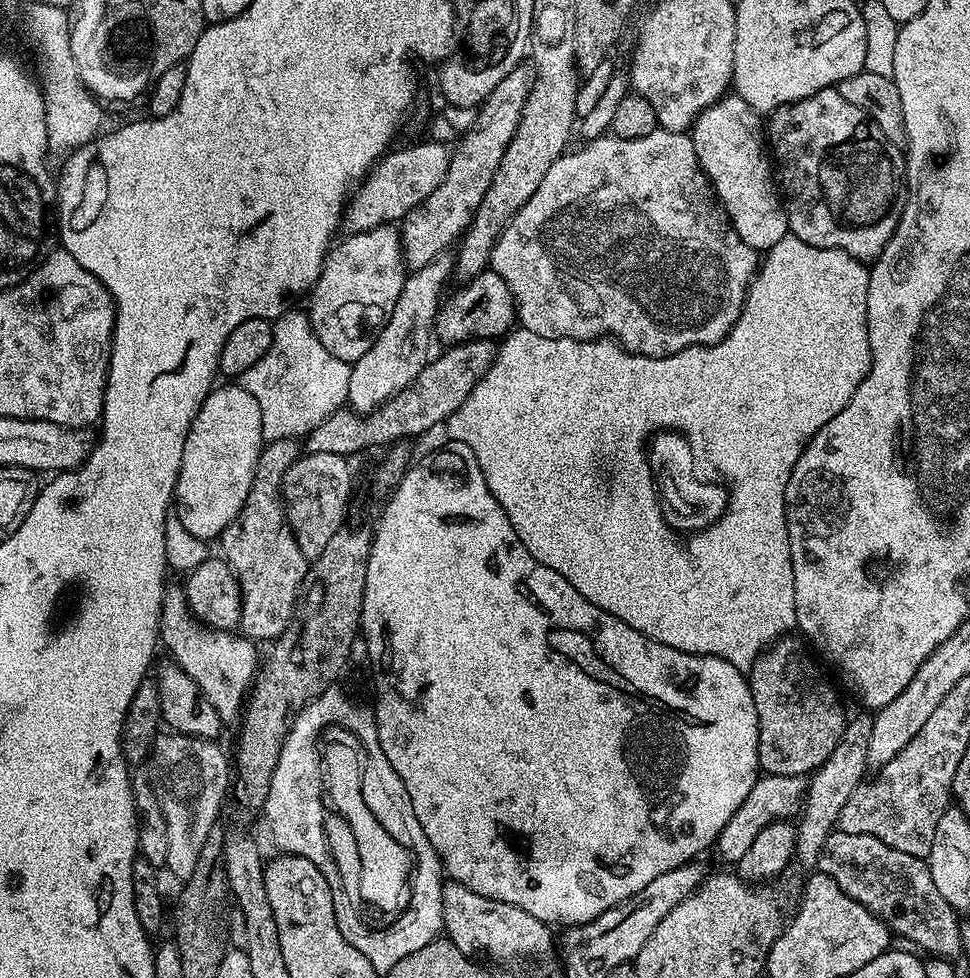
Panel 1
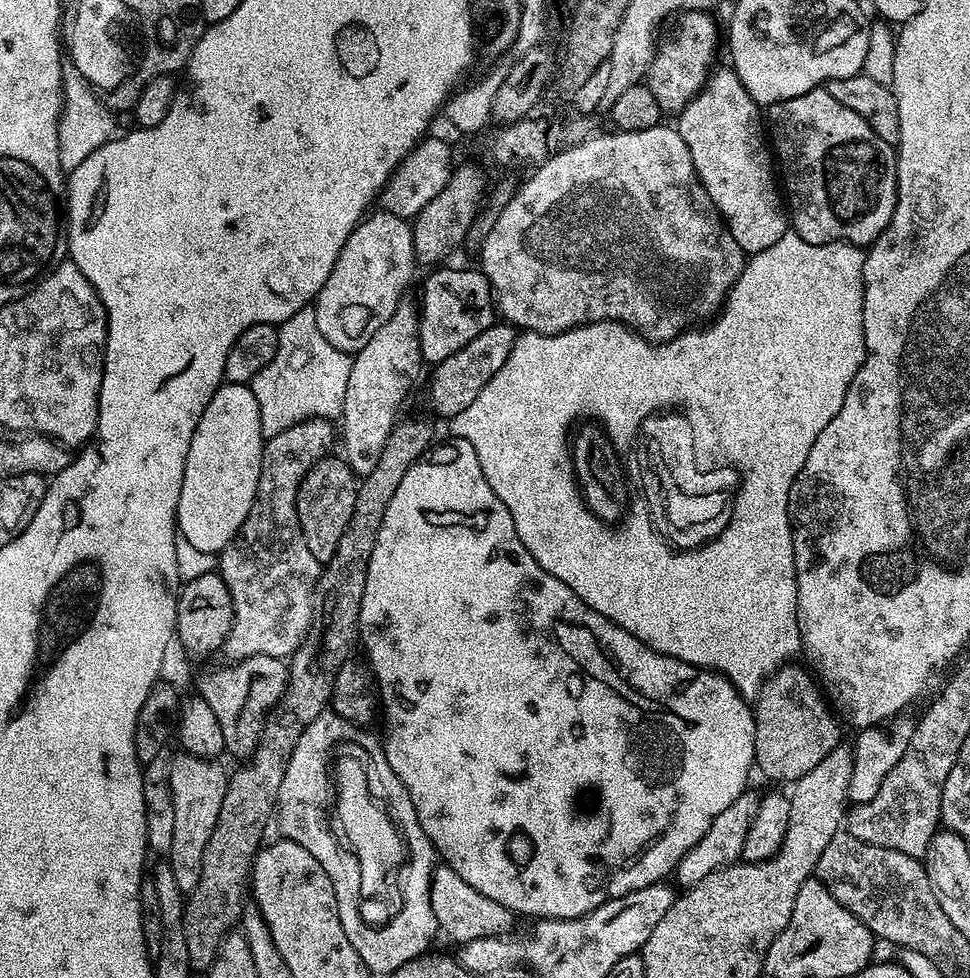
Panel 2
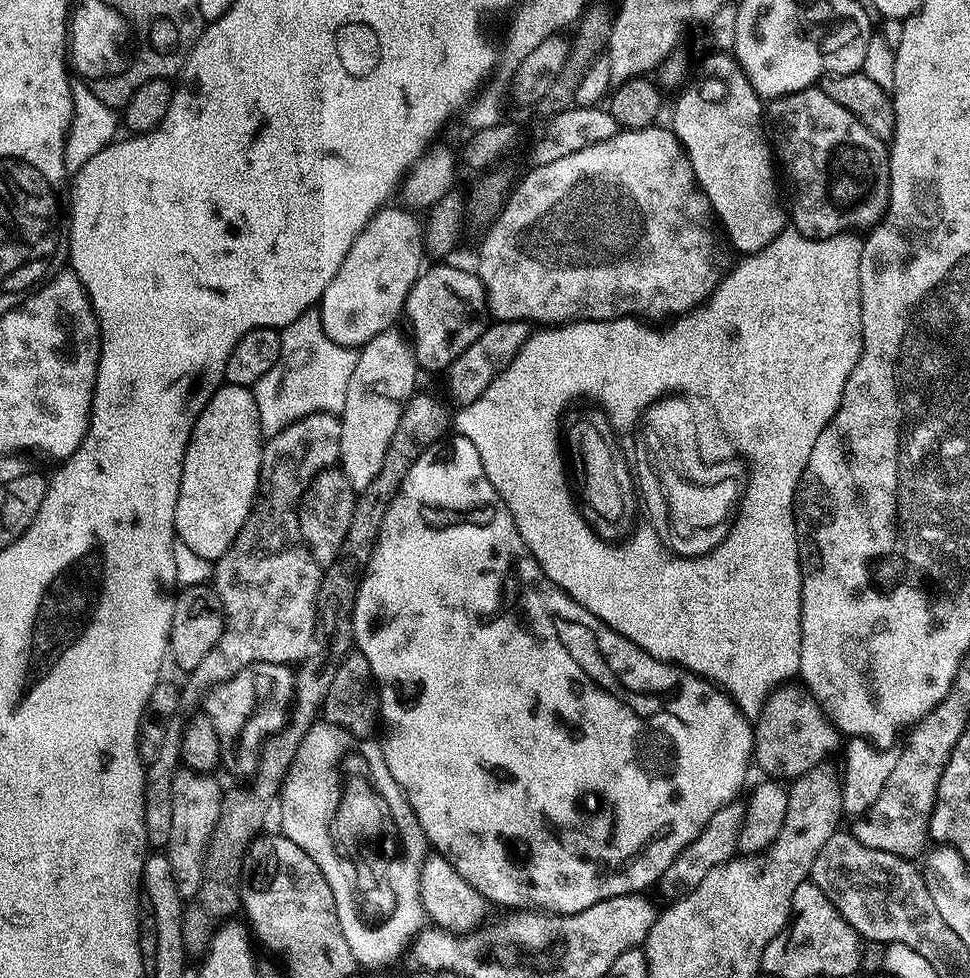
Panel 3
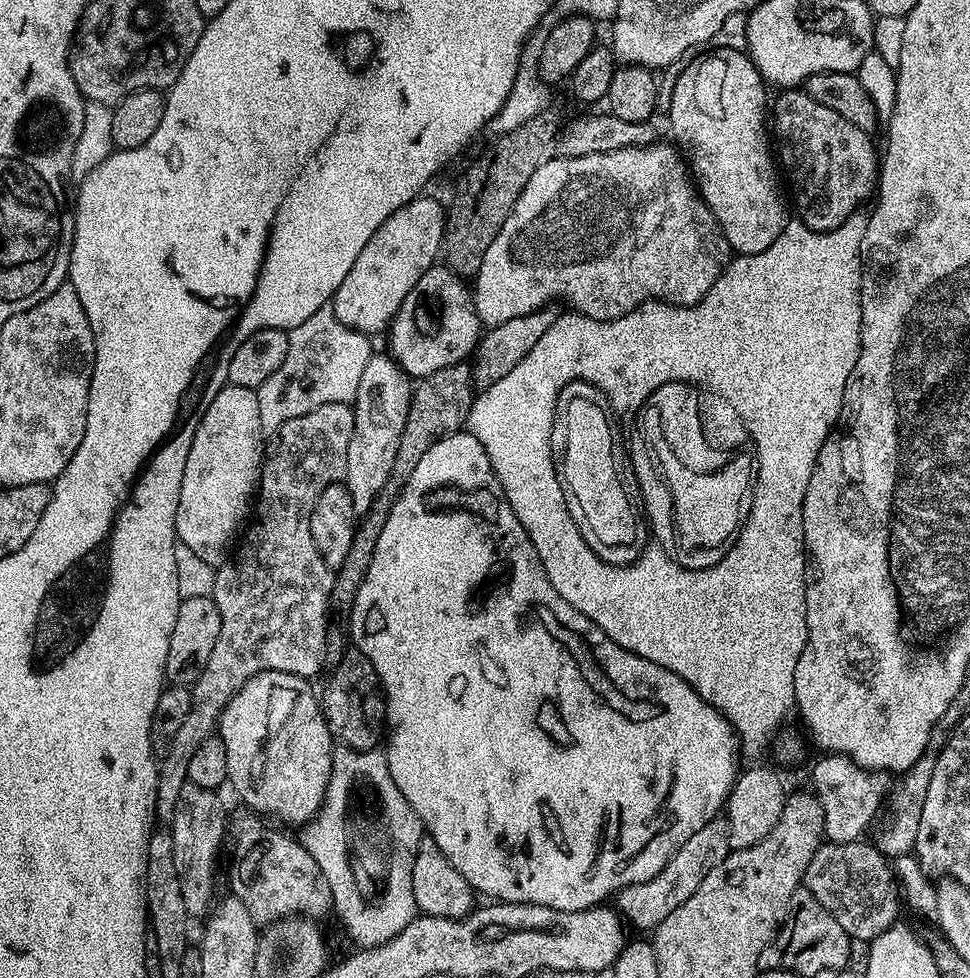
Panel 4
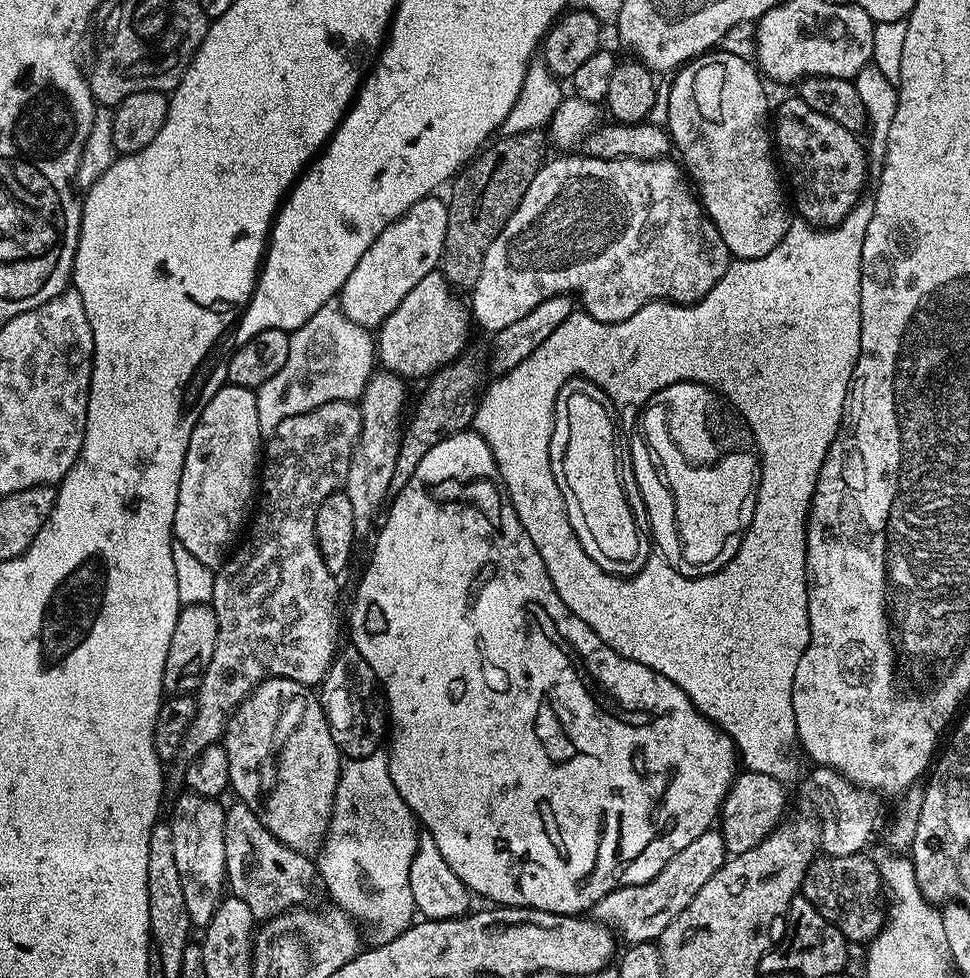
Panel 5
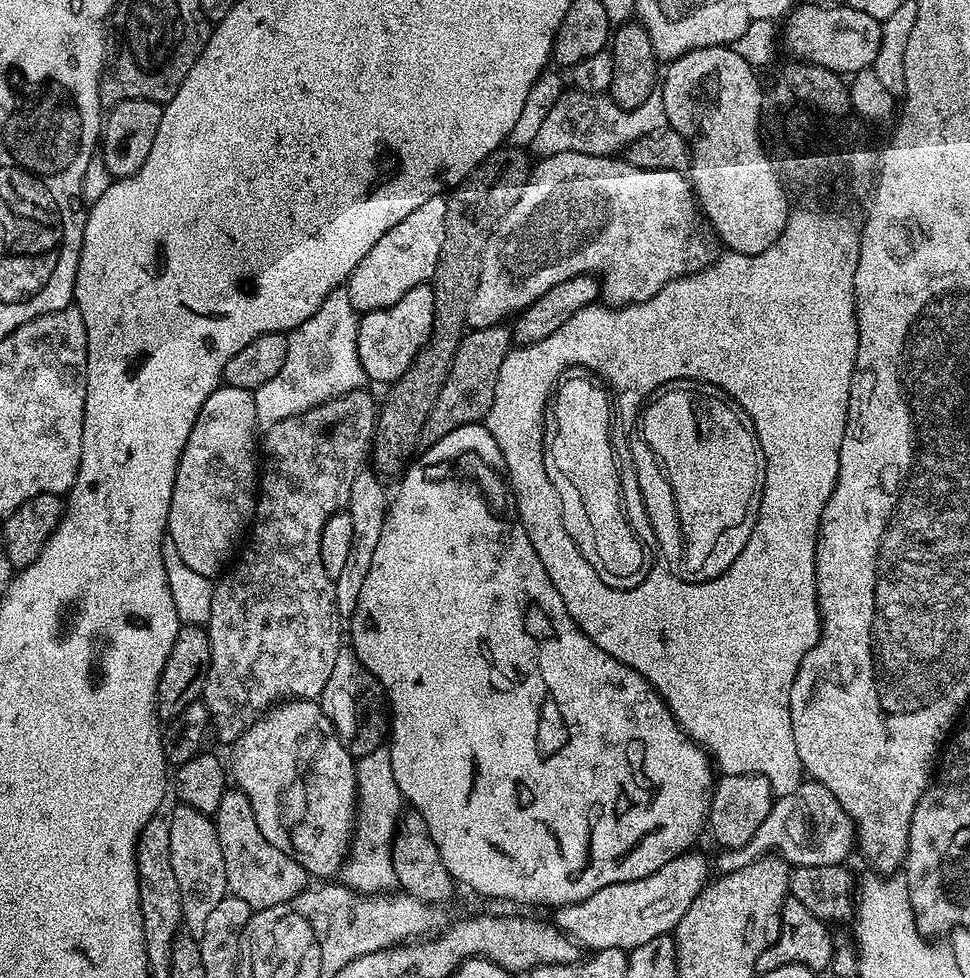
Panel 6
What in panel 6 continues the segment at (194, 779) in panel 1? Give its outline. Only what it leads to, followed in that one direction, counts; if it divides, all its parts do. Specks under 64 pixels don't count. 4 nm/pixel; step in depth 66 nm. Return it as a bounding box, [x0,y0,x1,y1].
[168,804,229,938]

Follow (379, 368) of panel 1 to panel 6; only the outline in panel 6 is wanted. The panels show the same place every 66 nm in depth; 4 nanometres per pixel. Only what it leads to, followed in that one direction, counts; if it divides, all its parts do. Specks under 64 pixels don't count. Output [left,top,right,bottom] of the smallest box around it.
[334,470,390,618]

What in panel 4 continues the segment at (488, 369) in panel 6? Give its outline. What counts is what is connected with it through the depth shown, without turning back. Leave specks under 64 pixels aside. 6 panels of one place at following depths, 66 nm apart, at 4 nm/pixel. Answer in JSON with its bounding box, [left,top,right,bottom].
[331,362,474,606]

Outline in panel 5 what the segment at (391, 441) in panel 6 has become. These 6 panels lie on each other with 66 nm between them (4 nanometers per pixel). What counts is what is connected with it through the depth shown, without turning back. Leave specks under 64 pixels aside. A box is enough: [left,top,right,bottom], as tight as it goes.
[442,130,546,289]

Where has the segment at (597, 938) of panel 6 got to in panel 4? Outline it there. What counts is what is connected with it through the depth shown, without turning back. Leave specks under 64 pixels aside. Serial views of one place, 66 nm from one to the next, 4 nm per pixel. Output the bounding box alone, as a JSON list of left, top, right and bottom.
[614,818,729,930]

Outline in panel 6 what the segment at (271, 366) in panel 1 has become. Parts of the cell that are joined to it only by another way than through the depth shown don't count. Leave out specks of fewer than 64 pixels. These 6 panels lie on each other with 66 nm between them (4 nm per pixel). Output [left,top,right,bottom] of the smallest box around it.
[254,286,366,429]

